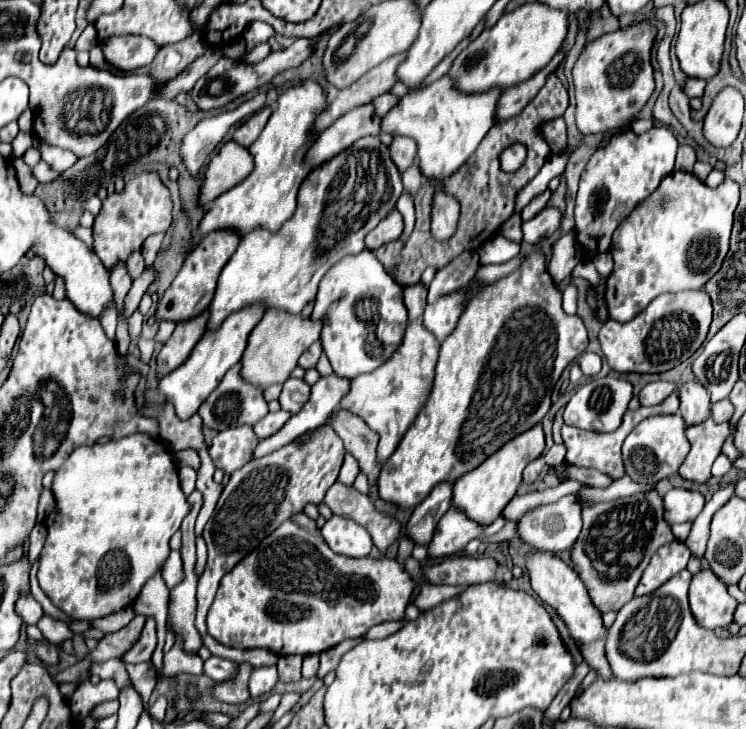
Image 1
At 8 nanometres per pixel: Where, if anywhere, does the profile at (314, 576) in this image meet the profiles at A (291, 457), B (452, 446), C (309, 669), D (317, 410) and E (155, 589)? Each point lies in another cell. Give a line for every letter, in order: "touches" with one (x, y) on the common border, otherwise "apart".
A: touches (238, 563)
B: apart
C: touches (311, 655)
D: apart
E: apart

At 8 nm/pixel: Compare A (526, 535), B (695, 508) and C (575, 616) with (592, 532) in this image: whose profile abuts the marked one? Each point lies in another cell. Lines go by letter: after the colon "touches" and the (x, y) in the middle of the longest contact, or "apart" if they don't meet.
A: touches (580, 529)
B: touches (663, 515)
C: touches (584, 586)

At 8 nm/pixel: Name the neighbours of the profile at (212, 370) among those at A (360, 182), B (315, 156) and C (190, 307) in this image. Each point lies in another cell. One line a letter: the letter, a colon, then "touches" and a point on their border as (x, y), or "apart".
A: touches (238, 311)
B: apart
C: apart

